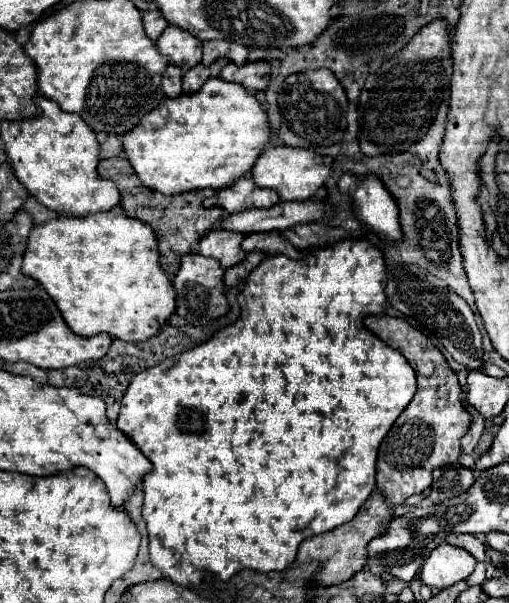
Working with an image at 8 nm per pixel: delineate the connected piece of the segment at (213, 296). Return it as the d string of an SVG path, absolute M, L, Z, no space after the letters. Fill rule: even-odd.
M185 254L181 258L181 268L173 278L173 288L177 292L177 310L175 314L185 320L185 324L199 326L207 324L213 318L227 314L229 304L225 300L225 286L223 286L223 268L215 258L207 258L201 254Z

